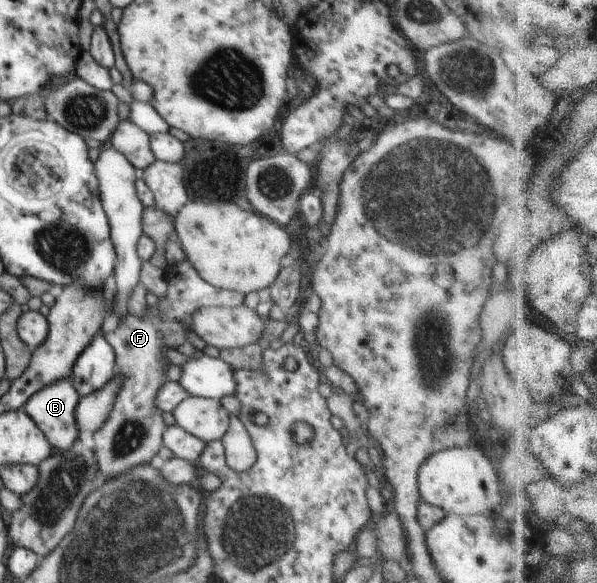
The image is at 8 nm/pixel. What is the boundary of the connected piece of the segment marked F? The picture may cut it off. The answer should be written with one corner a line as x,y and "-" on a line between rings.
185,259
182,262
167,265
165,267
164,277
167,281
167,291
165,297
158,299
154,306
146,307
145,315
141,317
133,314
125,314
114,327
113,330
104,332
105,341
113,348
116,361
116,373
123,378
120,383
120,390
117,392
113,407
107,421
93,434
95,443
94,452
101,475
99,484
107,481
109,478
120,476
128,469
135,468
136,465
157,463
157,453
163,447
162,435
166,430
163,412
155,403
158,391
167,382
165,372
171,364
166,352
170,349
176,349
183,345
187,339
187,332
192,332
192,320
194,313
204,307
209,306
243,306
245,295
241,292
233,292
209,285
197,273
190,261

